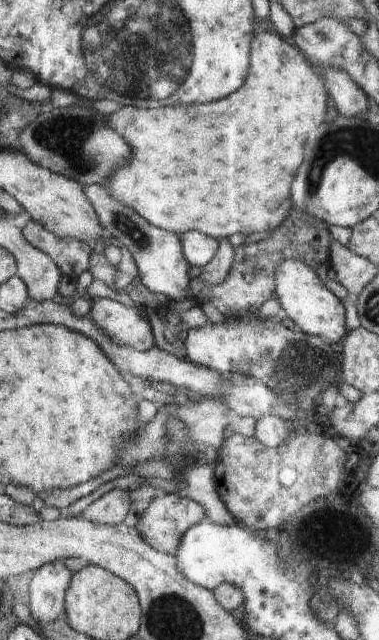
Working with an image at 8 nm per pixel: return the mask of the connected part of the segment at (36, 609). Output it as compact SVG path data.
M63 560L35 570L29 585L29 608L35 621L49 623L65 616L63 595L66 595L73 577L74 572L63 565Z

